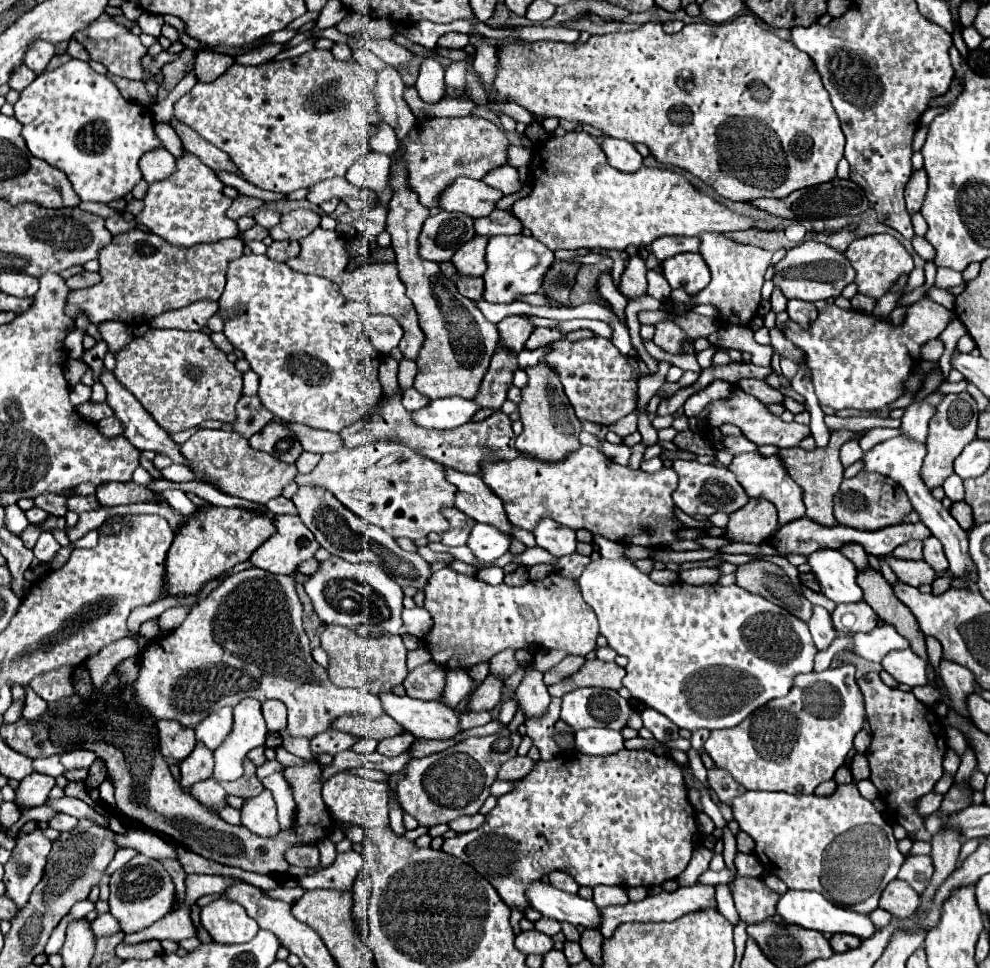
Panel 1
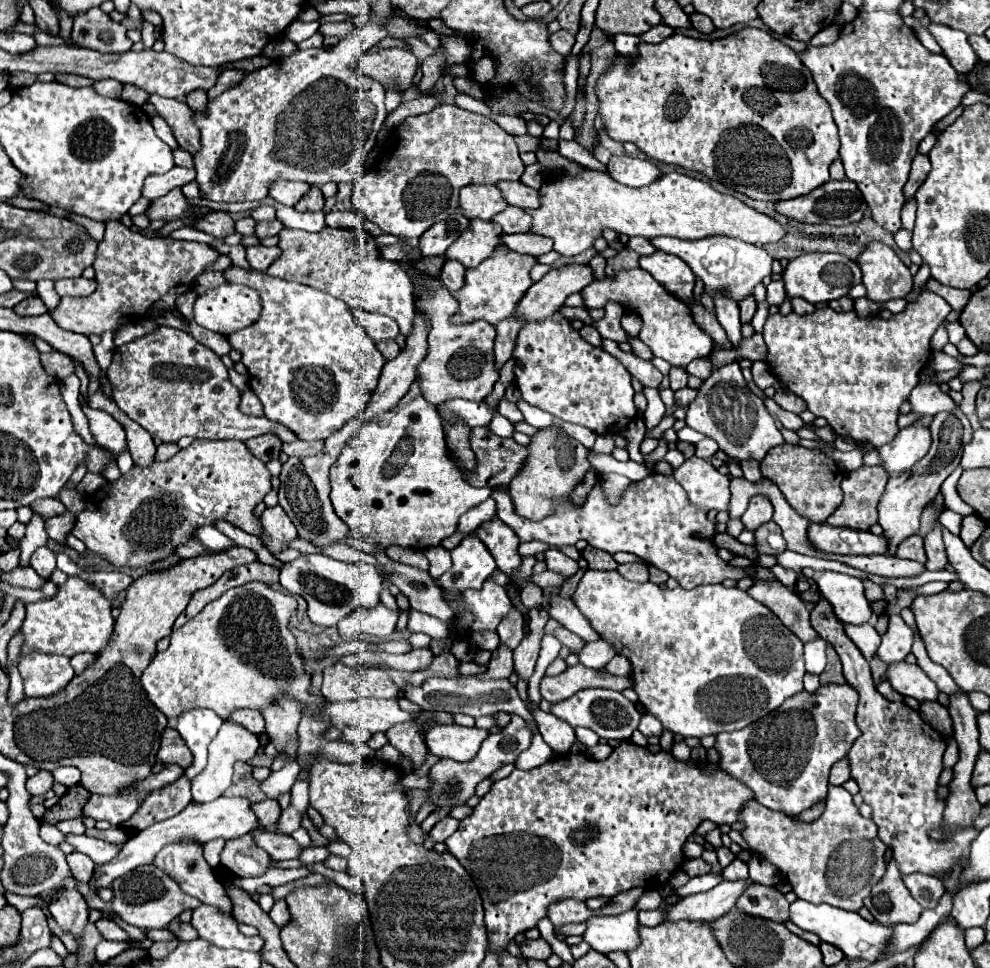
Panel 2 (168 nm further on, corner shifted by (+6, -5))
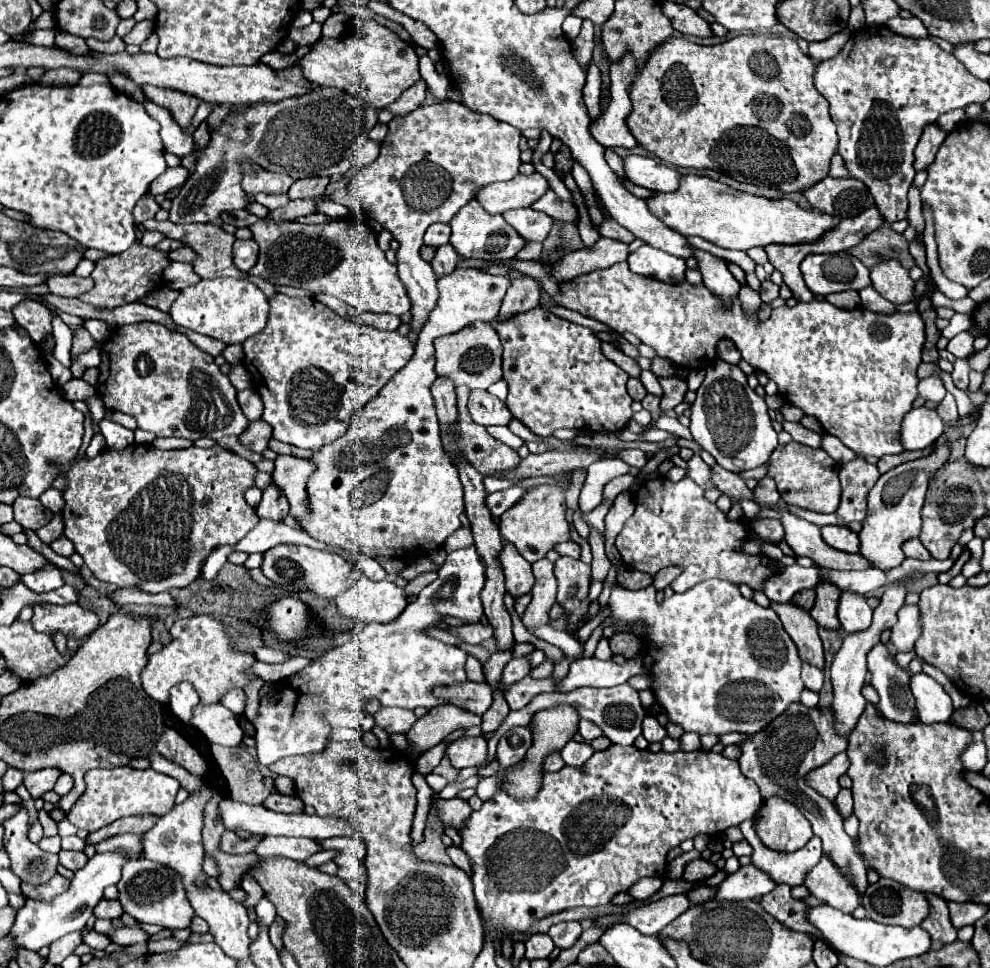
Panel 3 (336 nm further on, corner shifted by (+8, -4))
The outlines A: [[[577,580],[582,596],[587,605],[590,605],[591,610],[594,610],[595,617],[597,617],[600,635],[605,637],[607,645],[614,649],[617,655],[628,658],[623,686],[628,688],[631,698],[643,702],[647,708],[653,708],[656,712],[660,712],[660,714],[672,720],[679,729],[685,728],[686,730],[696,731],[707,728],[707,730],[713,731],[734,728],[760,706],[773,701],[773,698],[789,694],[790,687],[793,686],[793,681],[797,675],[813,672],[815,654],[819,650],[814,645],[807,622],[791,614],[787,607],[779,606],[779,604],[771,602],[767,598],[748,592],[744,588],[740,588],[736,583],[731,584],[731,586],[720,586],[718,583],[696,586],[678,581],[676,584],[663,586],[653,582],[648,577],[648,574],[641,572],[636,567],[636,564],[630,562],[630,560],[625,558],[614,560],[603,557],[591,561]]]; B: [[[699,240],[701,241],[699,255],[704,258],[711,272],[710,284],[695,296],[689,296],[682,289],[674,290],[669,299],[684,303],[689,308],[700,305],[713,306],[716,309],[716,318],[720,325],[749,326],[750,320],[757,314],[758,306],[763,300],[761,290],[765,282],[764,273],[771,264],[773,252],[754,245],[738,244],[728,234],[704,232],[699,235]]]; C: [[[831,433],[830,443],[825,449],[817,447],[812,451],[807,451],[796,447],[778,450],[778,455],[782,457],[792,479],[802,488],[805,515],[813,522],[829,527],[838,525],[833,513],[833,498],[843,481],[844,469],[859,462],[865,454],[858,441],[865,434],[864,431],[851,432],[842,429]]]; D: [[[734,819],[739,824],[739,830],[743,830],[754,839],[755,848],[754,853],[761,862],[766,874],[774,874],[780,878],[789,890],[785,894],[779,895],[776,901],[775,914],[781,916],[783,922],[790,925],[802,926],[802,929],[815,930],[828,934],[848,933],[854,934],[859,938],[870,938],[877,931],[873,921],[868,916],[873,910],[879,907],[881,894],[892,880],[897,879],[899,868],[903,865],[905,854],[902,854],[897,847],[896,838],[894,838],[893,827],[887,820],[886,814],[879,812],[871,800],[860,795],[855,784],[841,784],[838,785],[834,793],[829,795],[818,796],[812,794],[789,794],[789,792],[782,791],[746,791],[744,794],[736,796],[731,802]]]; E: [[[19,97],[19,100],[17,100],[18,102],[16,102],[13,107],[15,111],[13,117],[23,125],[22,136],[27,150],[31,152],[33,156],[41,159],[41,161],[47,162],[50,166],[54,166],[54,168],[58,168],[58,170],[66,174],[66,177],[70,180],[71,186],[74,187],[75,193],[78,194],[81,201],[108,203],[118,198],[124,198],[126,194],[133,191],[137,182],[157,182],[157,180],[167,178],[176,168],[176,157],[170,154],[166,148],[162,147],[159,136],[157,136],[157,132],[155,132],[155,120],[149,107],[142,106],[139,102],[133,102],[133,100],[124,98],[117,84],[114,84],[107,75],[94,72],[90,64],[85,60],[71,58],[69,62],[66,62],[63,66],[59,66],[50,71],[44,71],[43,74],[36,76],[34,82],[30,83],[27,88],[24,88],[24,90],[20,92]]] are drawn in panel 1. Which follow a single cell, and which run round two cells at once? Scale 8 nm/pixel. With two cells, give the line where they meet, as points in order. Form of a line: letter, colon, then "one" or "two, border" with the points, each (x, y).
A: one
B: one
C: two, border (857, 440), (850, 439), (838, 449), (839, 461), (844, 468)
D: two, border (789, 889), (818, 891), (833, 903), (867, 916)
E: two, border (161, 147), (154, 147), (146, 151), (139, 158), (138, 169), (143, 180)

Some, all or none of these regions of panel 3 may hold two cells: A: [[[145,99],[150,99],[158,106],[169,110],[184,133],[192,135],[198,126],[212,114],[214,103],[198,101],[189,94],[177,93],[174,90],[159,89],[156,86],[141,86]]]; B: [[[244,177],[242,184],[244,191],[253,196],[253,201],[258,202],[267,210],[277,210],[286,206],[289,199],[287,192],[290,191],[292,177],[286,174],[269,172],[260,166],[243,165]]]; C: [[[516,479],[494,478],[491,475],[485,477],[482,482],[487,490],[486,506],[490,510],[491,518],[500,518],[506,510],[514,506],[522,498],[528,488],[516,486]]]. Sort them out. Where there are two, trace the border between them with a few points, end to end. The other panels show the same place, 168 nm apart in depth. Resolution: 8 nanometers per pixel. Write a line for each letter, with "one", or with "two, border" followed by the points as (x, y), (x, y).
A: two, border (199, 101), (190, 124), (187, 128), (183, 129)
B: two, border (286, 194), (259, 192), (253, 196)
C: two, border (514, 485), (500, 490), (487, 494)

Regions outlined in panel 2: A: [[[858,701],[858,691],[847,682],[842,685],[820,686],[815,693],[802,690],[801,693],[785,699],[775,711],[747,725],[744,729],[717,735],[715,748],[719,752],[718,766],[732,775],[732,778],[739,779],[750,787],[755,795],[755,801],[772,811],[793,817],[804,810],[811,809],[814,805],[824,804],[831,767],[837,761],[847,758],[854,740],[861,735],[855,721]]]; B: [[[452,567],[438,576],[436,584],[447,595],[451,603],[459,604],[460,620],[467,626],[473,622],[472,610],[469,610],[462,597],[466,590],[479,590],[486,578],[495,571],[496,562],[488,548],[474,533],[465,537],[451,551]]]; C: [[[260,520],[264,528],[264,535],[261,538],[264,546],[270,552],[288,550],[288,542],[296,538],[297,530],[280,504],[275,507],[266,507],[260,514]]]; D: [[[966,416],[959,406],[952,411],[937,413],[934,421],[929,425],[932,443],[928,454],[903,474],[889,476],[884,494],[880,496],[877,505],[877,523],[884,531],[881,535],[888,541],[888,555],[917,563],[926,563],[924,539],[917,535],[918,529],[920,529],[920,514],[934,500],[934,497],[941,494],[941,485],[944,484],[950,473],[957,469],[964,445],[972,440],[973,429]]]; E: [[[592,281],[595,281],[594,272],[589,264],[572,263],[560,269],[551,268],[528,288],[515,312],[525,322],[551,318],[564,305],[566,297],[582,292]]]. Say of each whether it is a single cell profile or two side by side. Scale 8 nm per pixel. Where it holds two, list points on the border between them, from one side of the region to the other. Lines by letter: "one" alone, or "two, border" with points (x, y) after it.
A: one
B: one
C: one
D: two, border (916, 534), (907, 536), (897, 546), (895, 555)
E: one

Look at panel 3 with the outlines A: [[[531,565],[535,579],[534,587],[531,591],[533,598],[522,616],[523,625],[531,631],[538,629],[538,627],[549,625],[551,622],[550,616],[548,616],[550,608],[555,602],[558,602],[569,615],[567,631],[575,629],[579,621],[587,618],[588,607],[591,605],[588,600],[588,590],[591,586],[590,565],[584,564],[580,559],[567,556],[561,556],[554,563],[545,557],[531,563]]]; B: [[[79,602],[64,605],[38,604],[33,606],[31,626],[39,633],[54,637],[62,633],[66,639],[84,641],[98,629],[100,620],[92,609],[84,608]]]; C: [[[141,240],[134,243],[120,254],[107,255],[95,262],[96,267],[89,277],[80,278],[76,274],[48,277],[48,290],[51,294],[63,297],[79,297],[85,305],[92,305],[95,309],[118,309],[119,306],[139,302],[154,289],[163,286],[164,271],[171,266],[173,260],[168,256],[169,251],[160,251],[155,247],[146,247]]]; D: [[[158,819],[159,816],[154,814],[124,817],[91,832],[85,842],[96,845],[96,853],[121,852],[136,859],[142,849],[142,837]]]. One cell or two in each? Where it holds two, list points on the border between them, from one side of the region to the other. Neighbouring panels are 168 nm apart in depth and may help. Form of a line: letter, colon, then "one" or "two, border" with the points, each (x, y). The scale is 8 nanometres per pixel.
A: two, border (554, 563), (552, 570), (557, 586), (557, 601)
B: one
C: two, border (88, 277), (93, 282), (92, 287), (87, 292), (78, 296)
D: two, border (141, 837), (129, 832), (117, 833), (105, 837), (96, 846)

